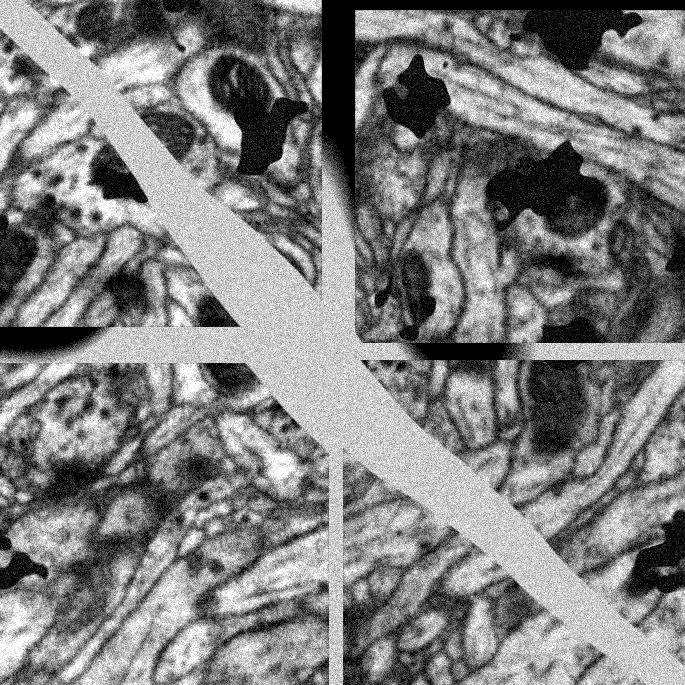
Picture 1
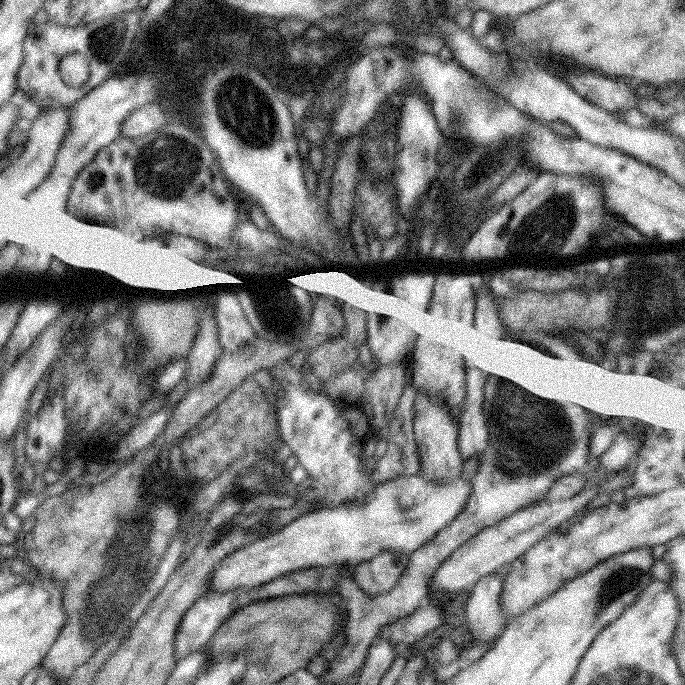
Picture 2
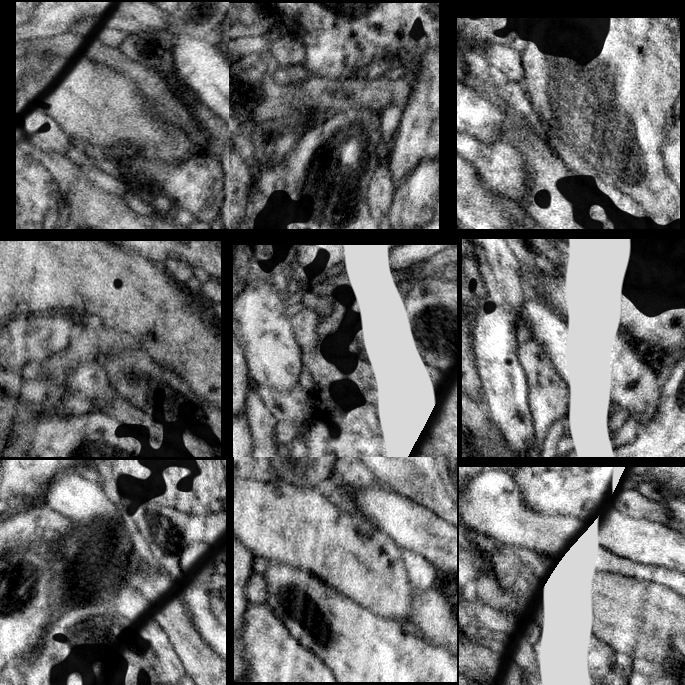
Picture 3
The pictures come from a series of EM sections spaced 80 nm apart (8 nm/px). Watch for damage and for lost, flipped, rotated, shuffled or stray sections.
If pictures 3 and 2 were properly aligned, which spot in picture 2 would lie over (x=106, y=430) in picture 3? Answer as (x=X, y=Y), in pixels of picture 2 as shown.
(x=550, y=186)

